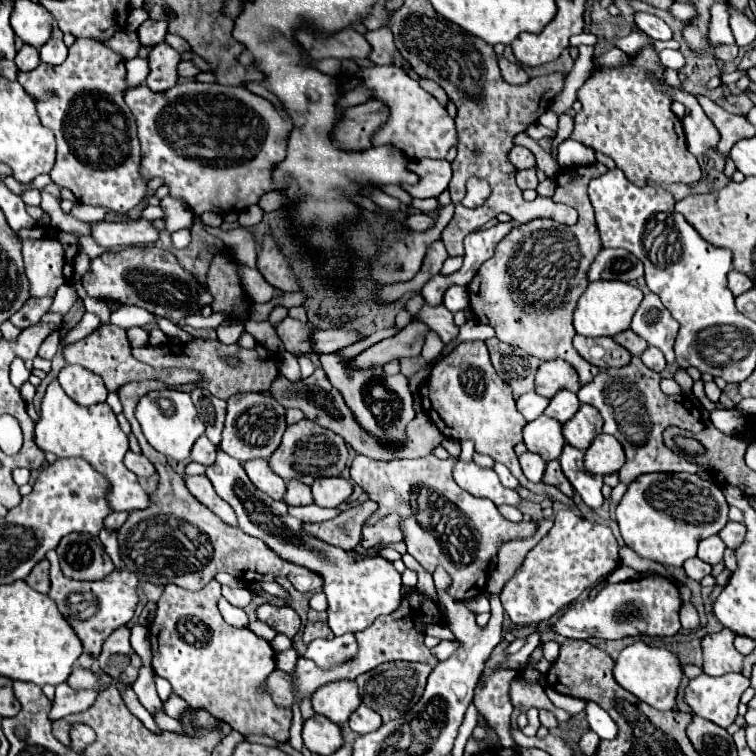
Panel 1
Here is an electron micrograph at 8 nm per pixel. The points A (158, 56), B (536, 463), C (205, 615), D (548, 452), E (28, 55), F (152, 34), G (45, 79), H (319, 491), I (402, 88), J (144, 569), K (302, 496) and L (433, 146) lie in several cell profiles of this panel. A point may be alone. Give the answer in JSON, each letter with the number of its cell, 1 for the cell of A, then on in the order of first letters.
{"A":1,"B":2,"C":3,"D":4,"E":5,"F":6,"G":7,"H":8,"I":9,"J":10,"K":11,"L":9}

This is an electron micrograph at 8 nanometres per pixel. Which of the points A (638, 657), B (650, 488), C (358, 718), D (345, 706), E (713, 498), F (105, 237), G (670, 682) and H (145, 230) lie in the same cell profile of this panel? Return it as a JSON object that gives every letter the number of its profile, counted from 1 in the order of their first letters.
{"A":1,"B":2,"C":3,"D":4,"E":2,"F":5,"G":1,"H":5}

